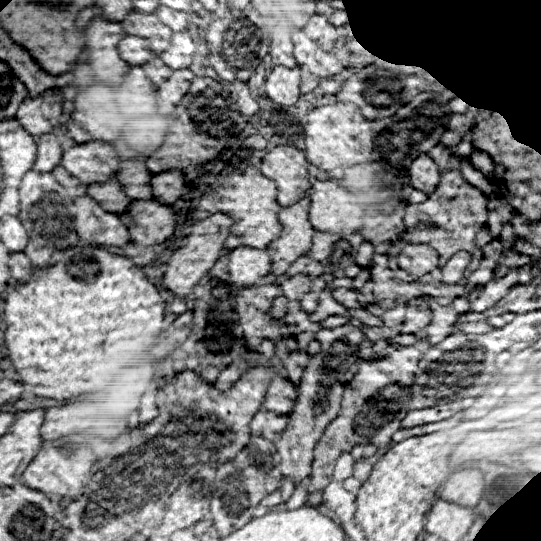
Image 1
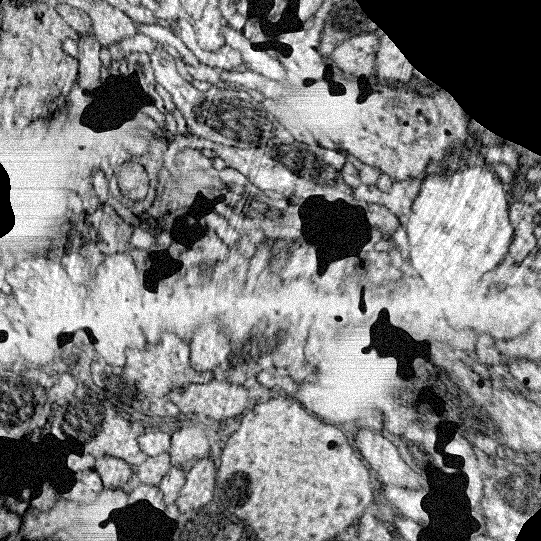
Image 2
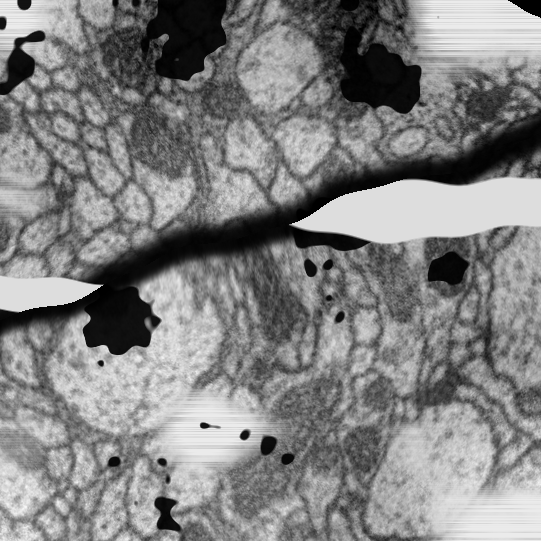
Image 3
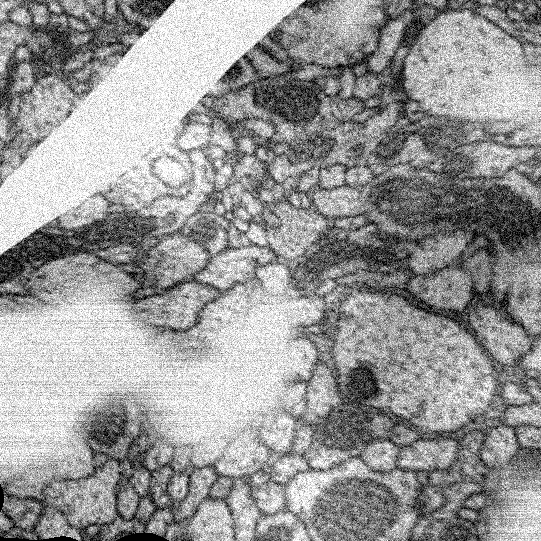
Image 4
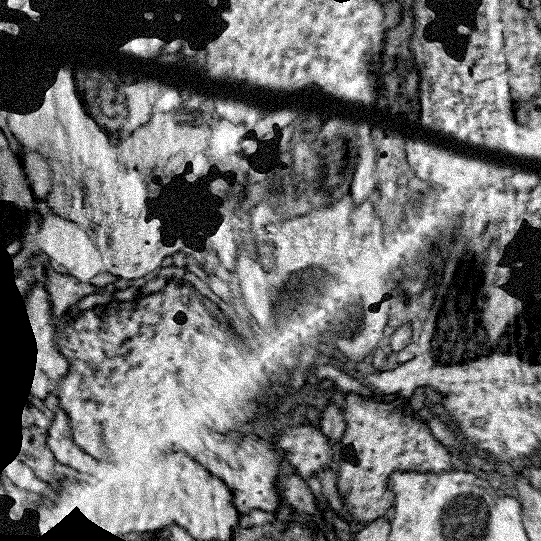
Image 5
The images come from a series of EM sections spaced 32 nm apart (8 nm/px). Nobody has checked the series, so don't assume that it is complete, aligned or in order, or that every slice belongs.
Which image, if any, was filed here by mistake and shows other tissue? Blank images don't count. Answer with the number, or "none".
5

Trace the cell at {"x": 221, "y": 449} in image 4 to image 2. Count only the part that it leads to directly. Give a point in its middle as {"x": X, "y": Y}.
{"x": 85, "y": 488}

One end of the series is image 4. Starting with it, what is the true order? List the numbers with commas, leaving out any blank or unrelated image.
4, 3, 1, 2

